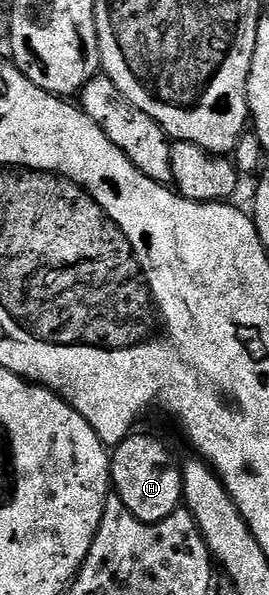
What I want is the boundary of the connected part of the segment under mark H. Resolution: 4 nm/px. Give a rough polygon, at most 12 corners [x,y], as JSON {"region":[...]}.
{"region":[[159,440],[114,445],[111,487],[156,524],[180,511],[183,469]]}

